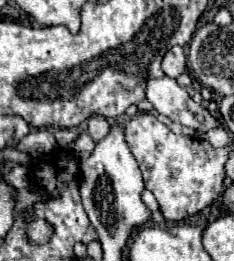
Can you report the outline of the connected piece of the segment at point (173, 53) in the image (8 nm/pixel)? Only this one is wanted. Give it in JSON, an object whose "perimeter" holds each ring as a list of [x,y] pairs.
{"perimeter":[[[172,46],[162,58],[162,70],[170,78],[178,78],[186,70],[186,56],[182,46]]]}

